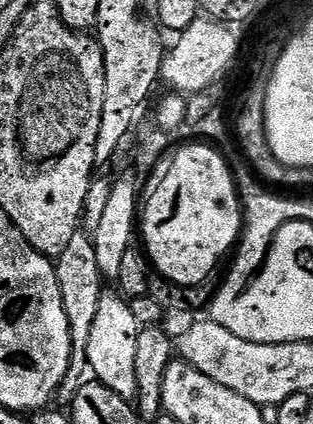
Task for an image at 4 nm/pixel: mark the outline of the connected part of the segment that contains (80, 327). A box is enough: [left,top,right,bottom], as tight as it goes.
[55,231,103,407]

